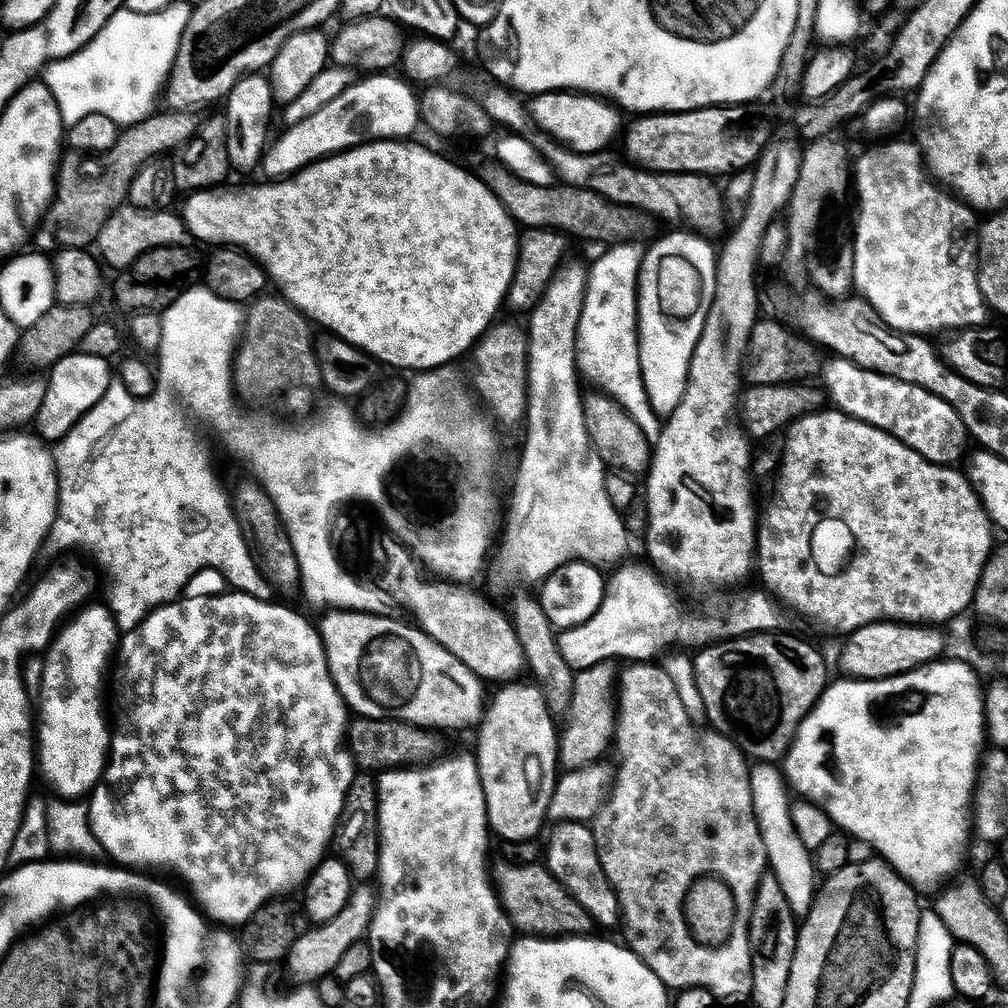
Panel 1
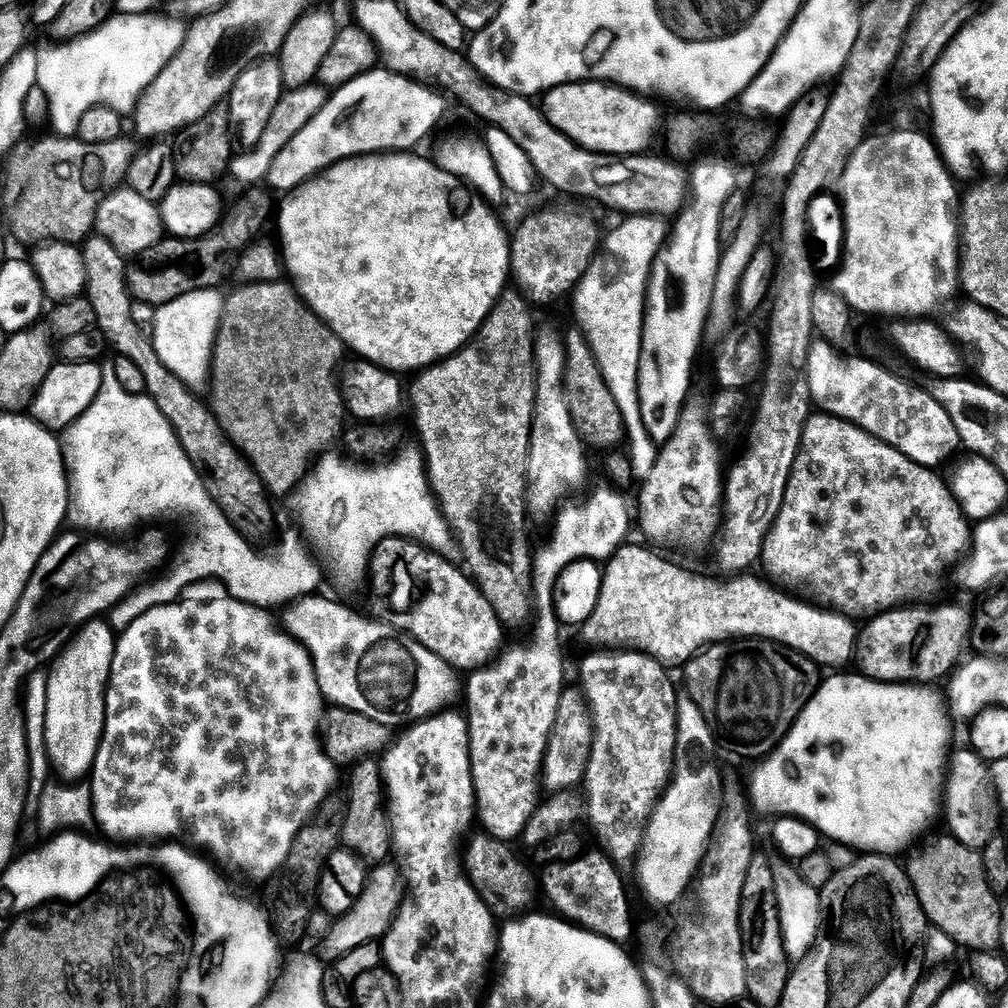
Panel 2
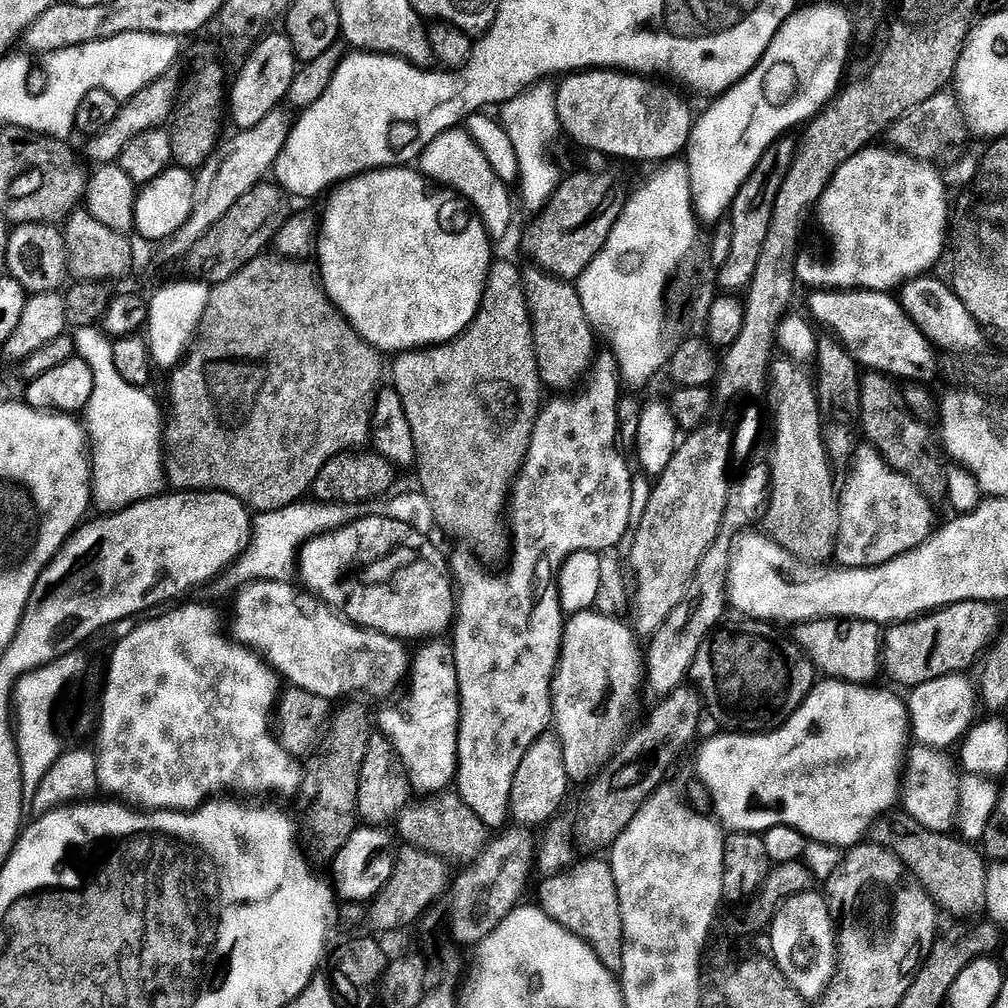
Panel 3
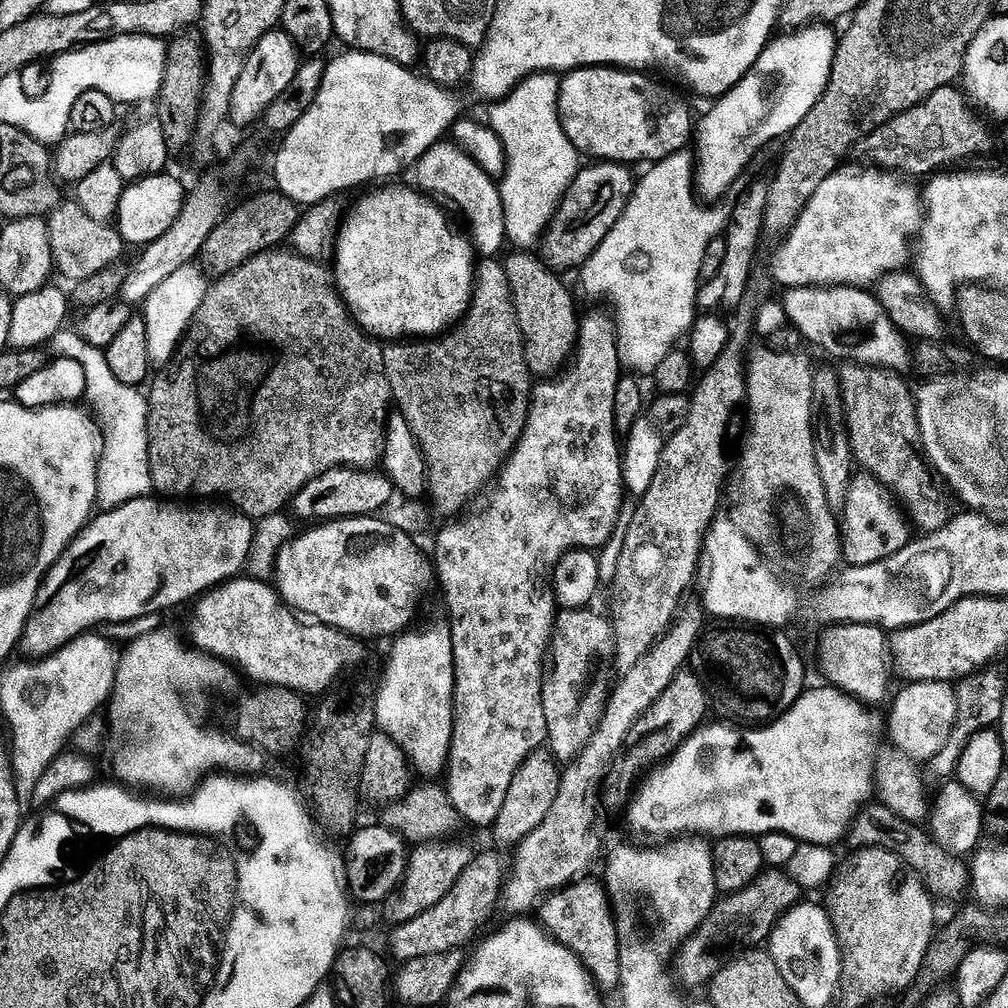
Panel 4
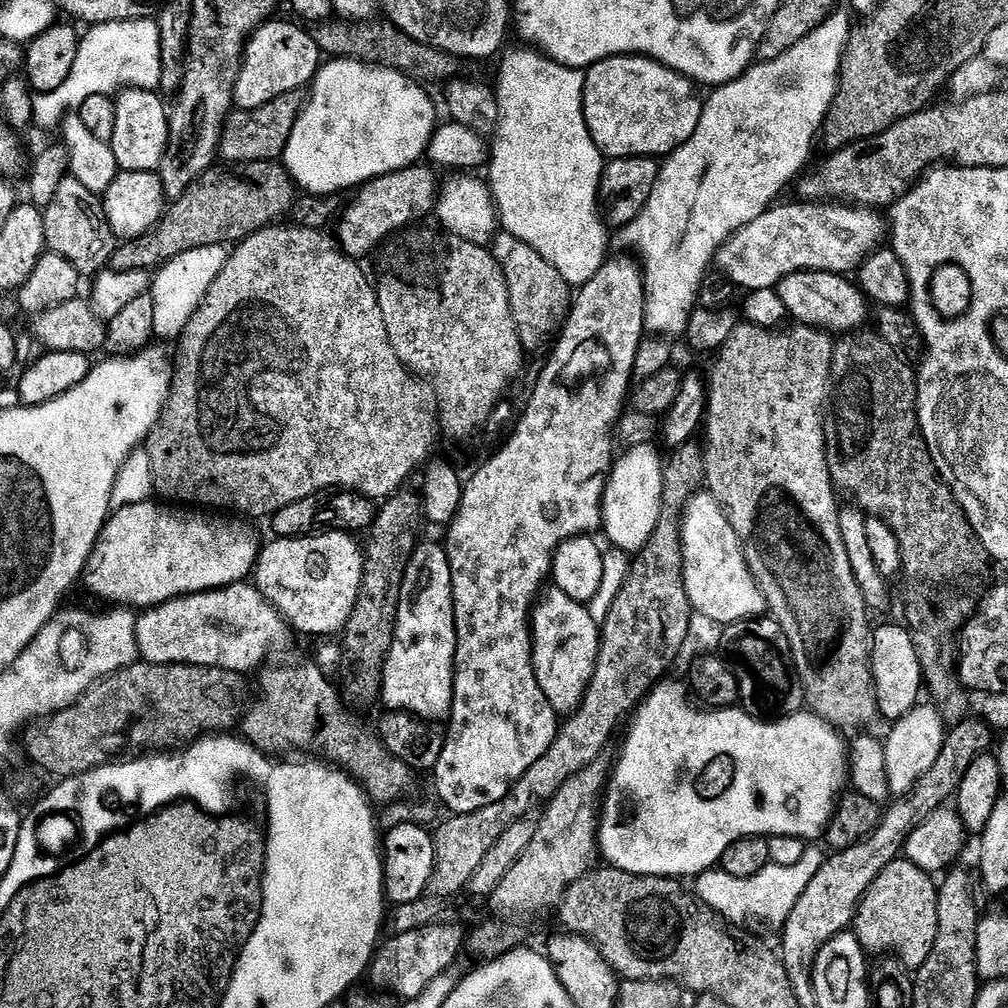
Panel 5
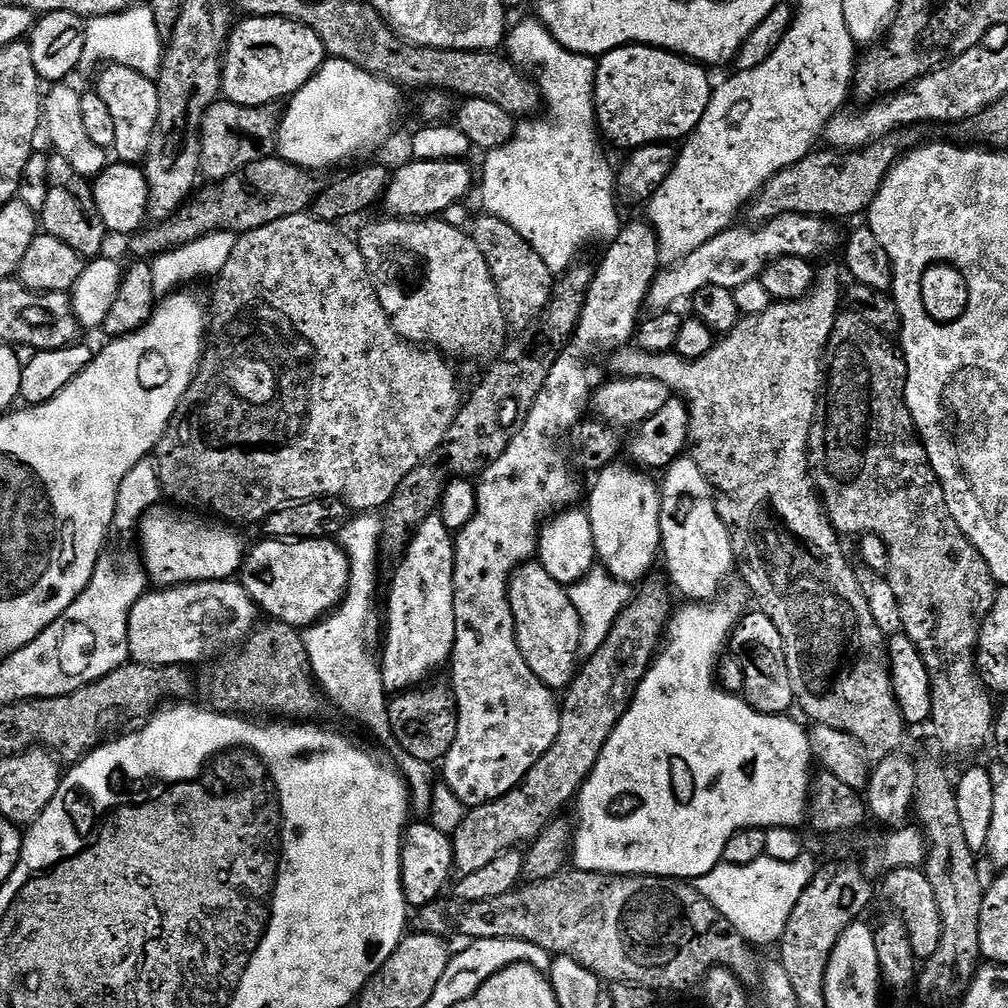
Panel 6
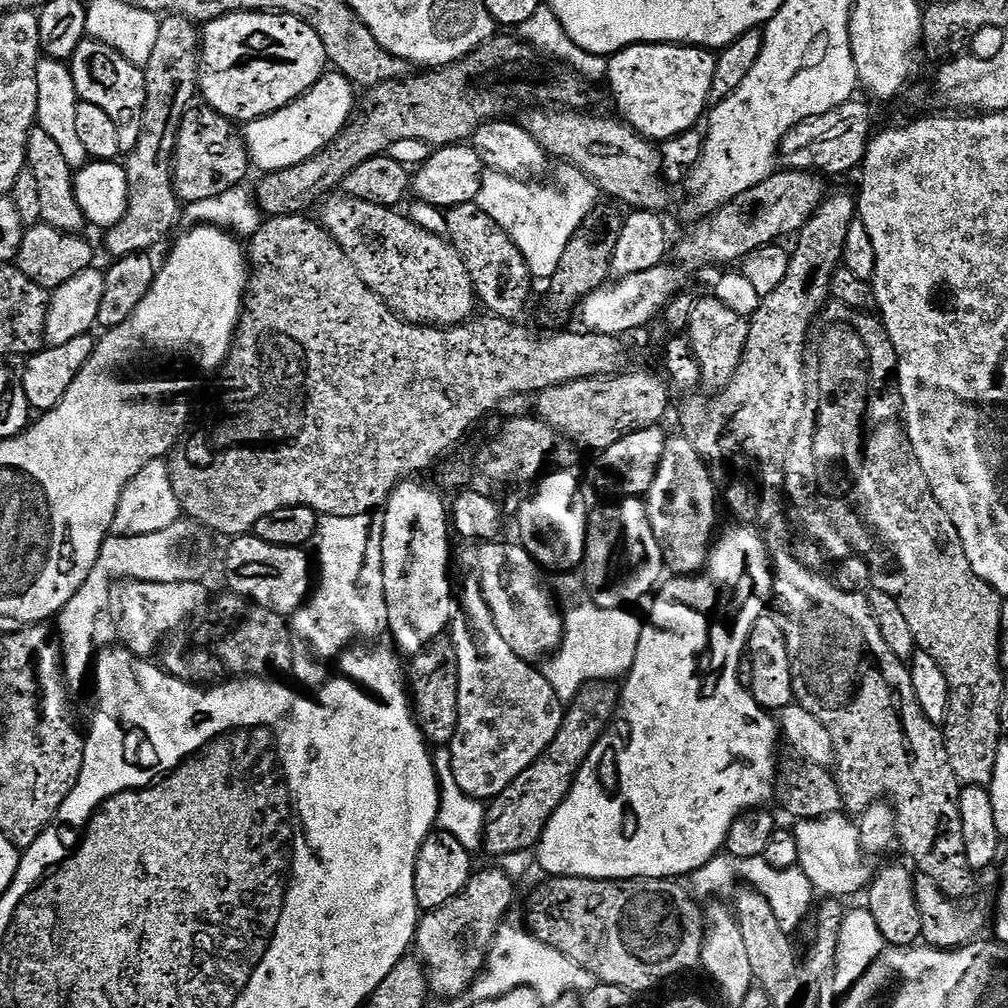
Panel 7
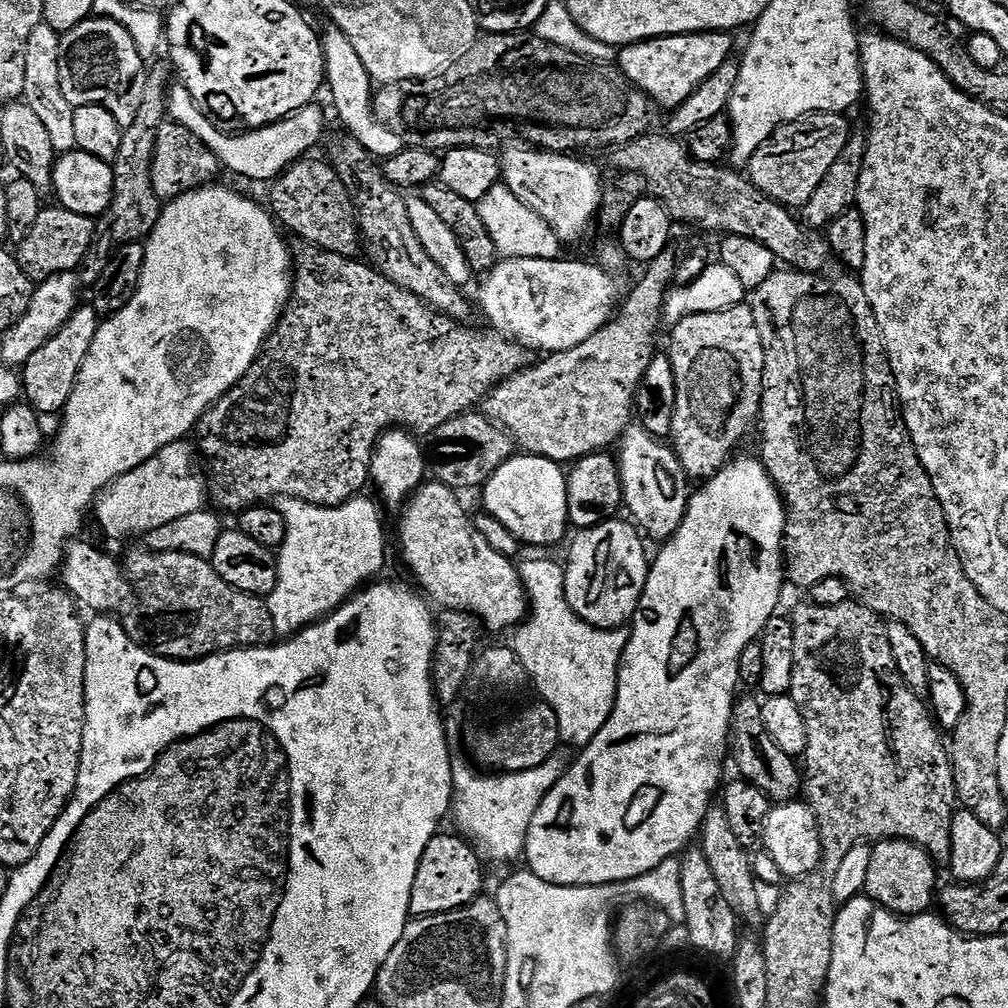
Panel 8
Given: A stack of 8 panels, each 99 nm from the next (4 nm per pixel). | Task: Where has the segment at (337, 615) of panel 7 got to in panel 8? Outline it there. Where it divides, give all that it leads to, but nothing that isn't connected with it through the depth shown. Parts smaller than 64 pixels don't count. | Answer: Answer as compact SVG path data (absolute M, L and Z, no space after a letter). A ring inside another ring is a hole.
M361 494L333 508L287 498L279 501L278 509L285 518L286 536L284 544L278 549L276 585L266 598L277 637L295 636L303 628L323 620L379 577L376 575L384 568L384 524L380 521L375 502L366 497Z

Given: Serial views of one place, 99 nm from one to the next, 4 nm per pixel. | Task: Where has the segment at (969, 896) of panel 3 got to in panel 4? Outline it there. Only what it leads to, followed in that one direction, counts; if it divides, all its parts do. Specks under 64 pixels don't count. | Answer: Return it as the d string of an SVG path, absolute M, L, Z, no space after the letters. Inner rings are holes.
M869 802L860 809L860 813L856 815L852 820L852 826L848 829L848 834L846 837L846 844L852 847L852 850L859 850L865 847L868 835L872 831L876 831L876 836L878 839L879 847L884 848L887 852L897 852L897 854L905 860L905 862L910 865L912 869L920 873L925 885L937 897L940 896L960 896L963 892L967 893L970 888L970 868L967 863L961 857L952 856L947 853L946 850L941 848L940 845L936 844L932 839L931 835L922 827L919 828L919 823L913 822L911 819L894 814L894 810L890 810L886 805L879 802Z

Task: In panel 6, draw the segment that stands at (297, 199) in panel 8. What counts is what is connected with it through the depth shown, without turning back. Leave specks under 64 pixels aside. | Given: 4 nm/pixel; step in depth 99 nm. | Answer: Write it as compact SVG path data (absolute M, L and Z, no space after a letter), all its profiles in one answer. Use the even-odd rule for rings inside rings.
M383 218L377 224L368 224L358 235L360 253L366 262L368 276L372 280L372 289L376 291L378 302L382 310L388 315L388 321L392 323L392 328L404 340L413 346L431 346L437 353L448 356L484 356L487 352L492 352L495 348L500 348L504 344L504 328L506 329L506 317L504 314L504 303L500 301L500 295L496 289L494 278L490 274L490 266L478 250L475 240L464 228L450 226L442 218L421 218L419 220L405 220L403 218Z

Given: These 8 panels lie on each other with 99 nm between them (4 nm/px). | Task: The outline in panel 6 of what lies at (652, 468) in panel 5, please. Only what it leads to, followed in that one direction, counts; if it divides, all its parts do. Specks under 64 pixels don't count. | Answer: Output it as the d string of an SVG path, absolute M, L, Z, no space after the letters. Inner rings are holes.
M613 467L605 471L599 477L600 492L608 504L616 503L616 508L604 508L594 516L594 531L596 547L599 549L598 560L609 572L619 573L619 568L624 568L624 573L619 573L618 579L621 584L629 586L637 583L635 572L639 570L640 564L648 568L652 559L657 559L660 548L660 493L658 484L647 480L645 473L640 470L633 470L631 467ZM613 471L613 472L612 472ZM632 471L632 472L631 472ZM616 520L624 527L625 536L612 537L615 534ZM636 580L636 581L635 581Z

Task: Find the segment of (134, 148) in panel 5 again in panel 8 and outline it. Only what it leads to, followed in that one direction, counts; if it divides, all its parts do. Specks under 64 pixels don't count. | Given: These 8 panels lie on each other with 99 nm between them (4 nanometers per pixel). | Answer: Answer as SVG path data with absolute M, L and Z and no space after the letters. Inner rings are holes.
M95 16L83 20L69 32L63 33L60 38L60 57L58 58L58 82L62 86L62 94L72 108L82 106L102 106L118 118L120 127L129 128L138 118L138 106L142 106L144 87L148 81L146 75L146 60L139 56L134 39L116 20L109 20L105 16Z

